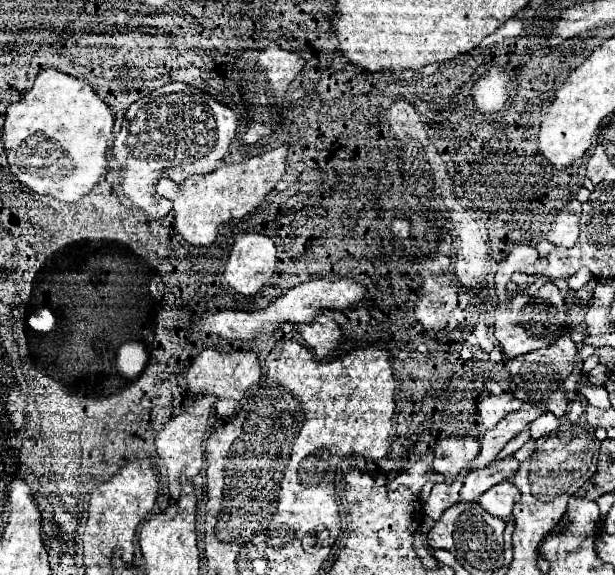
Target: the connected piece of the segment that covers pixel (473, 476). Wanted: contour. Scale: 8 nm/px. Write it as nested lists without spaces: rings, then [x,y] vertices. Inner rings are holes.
[[[506,457],[504,461],[500,461],[496,465],[488,465],[484,469],[470,471],[464,479],[460,499],[464,499],[464,501],[478,499],[478,495],[488,491],[496,483],[502,483],[504,479],[512,479],[516,475],[518,467],[520,467],[520,463],[514,457]]]

